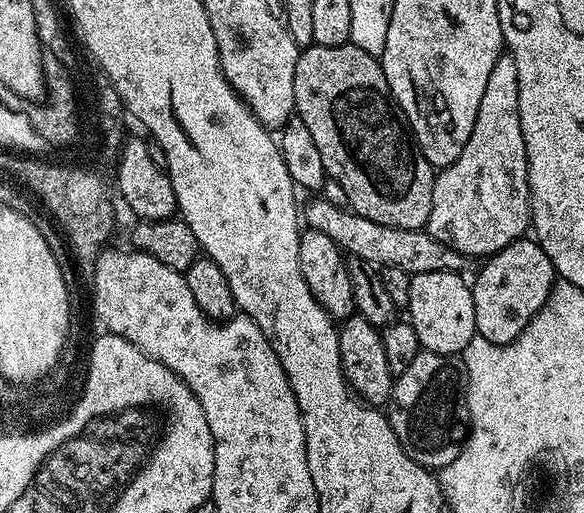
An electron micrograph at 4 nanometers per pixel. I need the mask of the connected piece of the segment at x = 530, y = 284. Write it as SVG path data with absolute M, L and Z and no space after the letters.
M533 238L514 240L483 264L486 265L479 270L478 277L472 280L470 289L476 310L474 331L493 344L510 344L550 297L556 283L554 267L548 254L544 254L538 241Z

